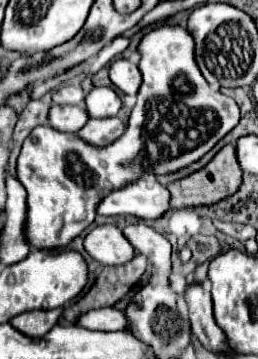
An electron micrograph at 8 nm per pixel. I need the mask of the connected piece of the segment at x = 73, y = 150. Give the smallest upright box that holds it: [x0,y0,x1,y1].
[16,23,240,249]

